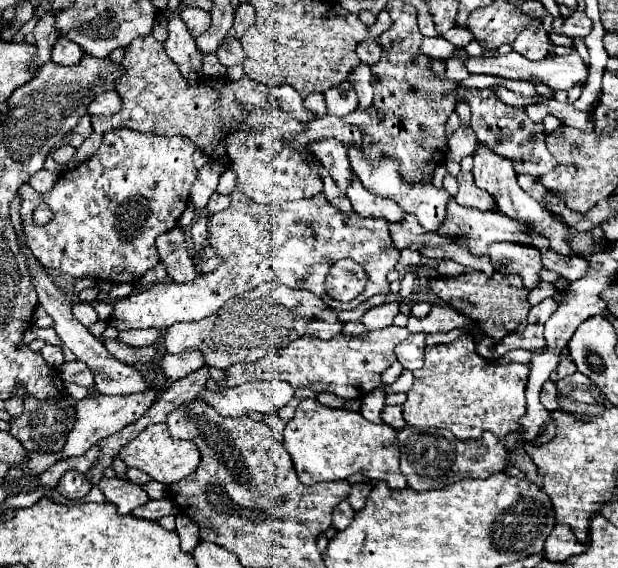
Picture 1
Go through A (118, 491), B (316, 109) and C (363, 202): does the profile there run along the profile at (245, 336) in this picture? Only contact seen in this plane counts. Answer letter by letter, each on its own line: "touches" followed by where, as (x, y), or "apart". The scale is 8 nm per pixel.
A: apart
B: apart
C: apart

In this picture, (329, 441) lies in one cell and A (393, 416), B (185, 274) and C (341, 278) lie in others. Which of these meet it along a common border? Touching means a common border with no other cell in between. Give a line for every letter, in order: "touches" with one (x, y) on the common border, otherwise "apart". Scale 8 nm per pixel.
A: touches (390, 426)
B: apart
C: apart

